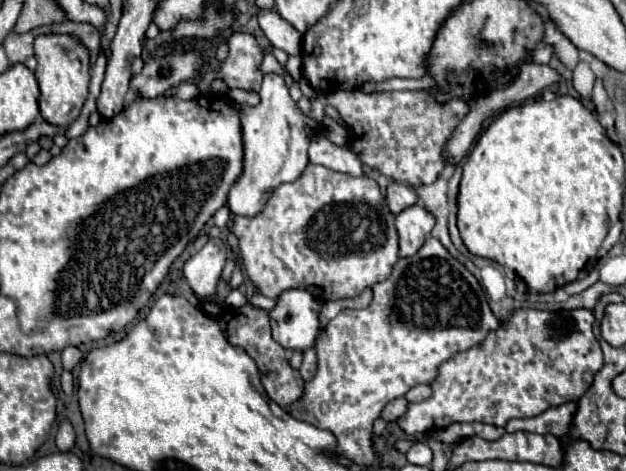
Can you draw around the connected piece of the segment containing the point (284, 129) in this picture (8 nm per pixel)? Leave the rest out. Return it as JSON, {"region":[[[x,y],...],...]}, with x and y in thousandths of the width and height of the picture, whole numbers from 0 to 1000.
{"region":[[[423,157],[414,208],[417,217],[411,225],[372,217],[385,255],[388,365],[366,403],[363,437],[372,454],[382,459],[414,454],[427,433],[430,416],[436,412],[439,395],[474,382],[481,374],[484,357],[494,348],[494,301],[510,276],[510,263],[497,246],[484,242],[474,217],[462,204],[462,187],[455,183],[449,161]]]}

